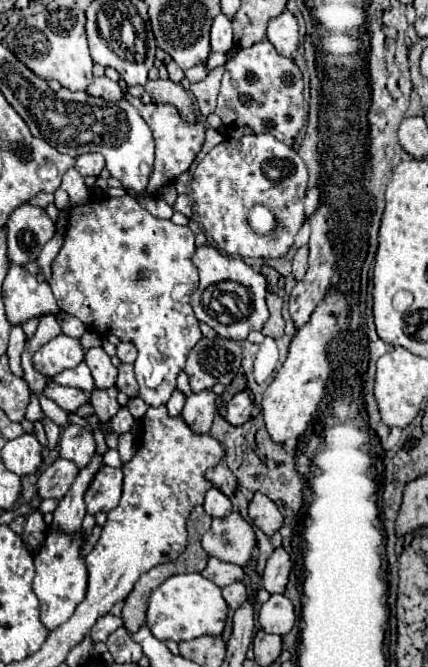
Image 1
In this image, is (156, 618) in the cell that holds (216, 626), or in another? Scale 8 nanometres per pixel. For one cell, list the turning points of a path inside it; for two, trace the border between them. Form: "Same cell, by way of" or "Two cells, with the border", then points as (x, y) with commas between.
Same cell, by way of (197, 615)

